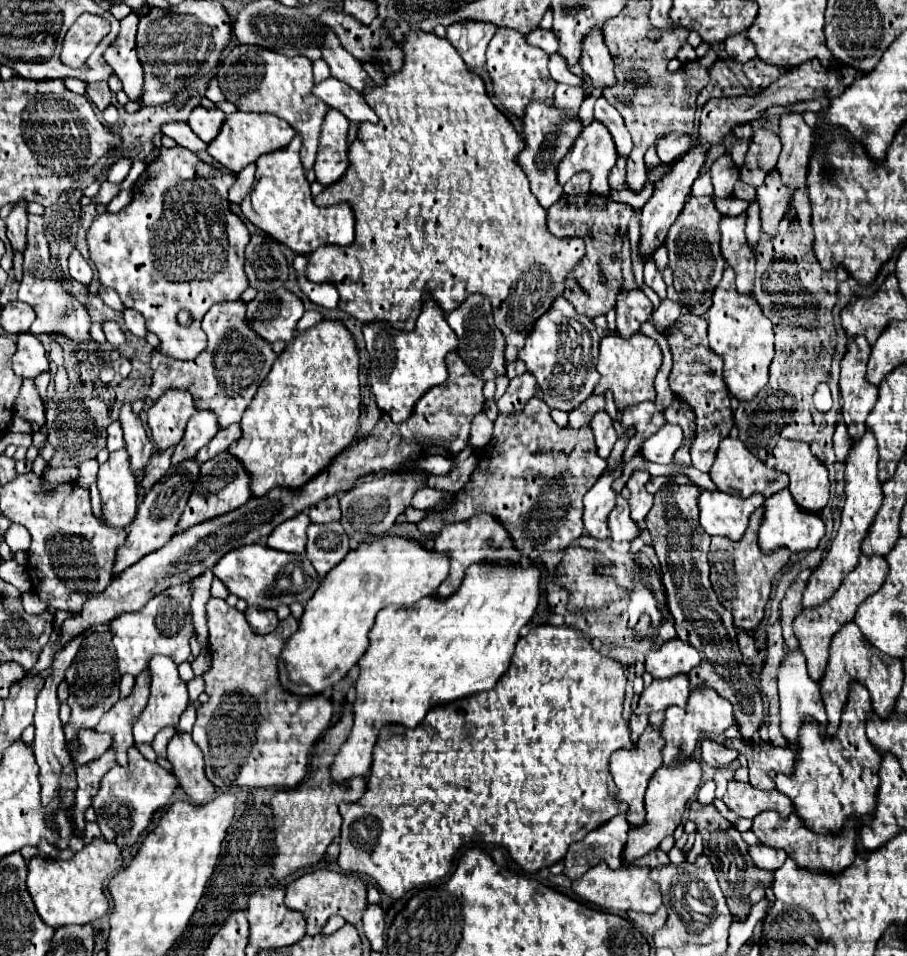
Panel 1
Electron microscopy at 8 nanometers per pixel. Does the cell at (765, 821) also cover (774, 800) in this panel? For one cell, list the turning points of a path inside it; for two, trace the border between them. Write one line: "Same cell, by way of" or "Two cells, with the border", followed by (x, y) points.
Two cells, with the border (753, 819), (760, 812), (765, 812), (766, 810), (775, 810), (779, 812), (782, 818), (787, 818), (793, 809)

